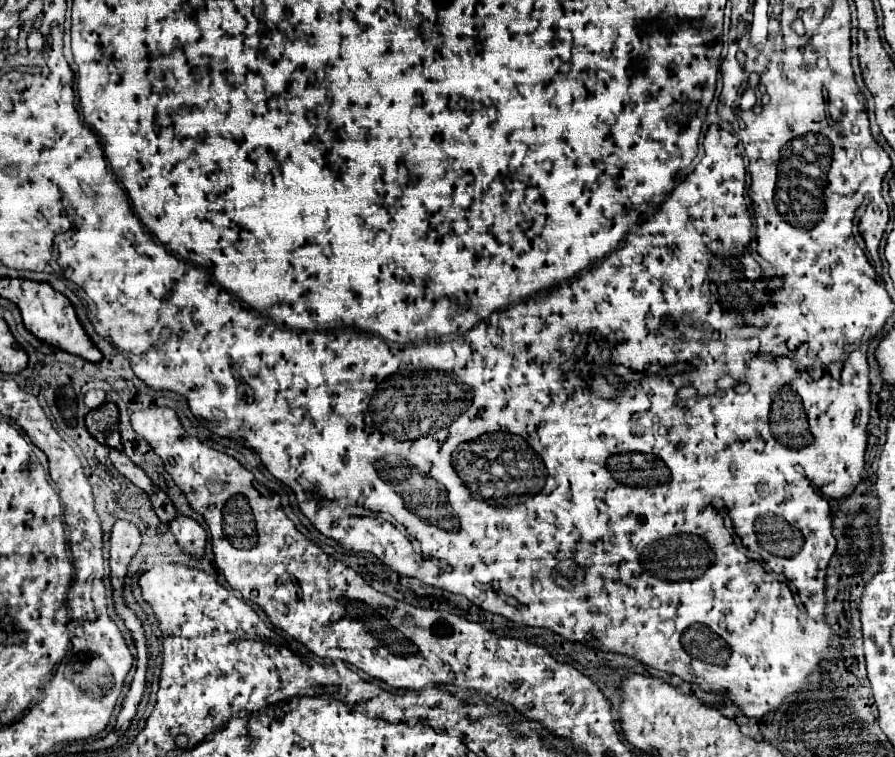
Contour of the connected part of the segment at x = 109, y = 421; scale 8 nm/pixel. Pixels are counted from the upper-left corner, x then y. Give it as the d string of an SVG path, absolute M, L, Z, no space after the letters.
M104 403L98 411L90 411L86 415L86 427L102 445L122 449L118 433L118 407L114 403Z

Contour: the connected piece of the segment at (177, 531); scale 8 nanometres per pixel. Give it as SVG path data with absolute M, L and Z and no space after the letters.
M176 515L174 521L168 523L172 535L176 537L178 545L186 551L192 553L194 557L202 557L204 545L206 545L206 531L200 527L198 521L186 515Z

